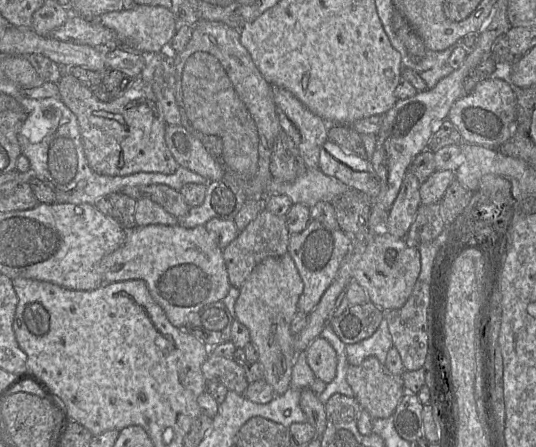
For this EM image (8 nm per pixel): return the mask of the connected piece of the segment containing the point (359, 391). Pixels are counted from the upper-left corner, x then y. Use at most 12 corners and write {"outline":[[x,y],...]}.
{"outline":[[375,357],[348,365],[346,380],[372,419],[388,418],[405,393]]}

